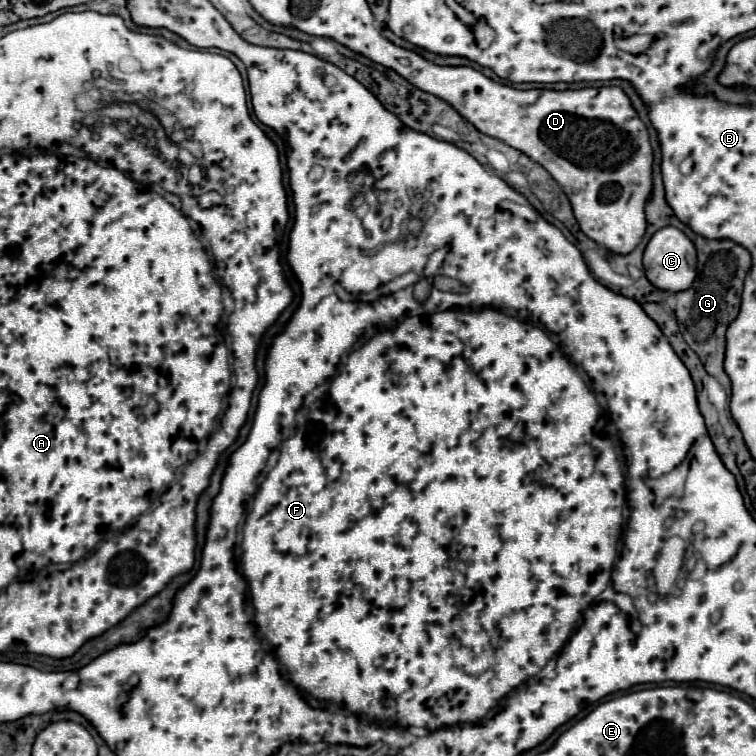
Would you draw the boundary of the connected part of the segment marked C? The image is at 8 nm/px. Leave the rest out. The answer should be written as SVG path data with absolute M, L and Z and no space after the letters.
M662 227L652 235L644 251L644 269L648 281L662 291L684 291L696 277L696 249L694 243L676 227Z

